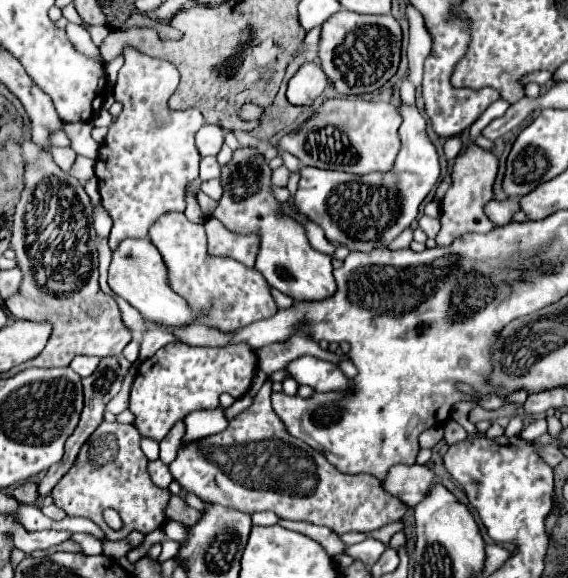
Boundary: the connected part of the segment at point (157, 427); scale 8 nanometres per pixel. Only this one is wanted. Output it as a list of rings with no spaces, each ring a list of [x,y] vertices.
[[[168,343],[156,351],[150,359],[142,361],[132,383],[130,411],[134,413],[134,427],[146,439],[162,441],[178,419],[198,409],[218,407],[220,393],[242,397],[250,389],[250,381],[256,373],[256,351],[248,345],[226,347],[192,347],[186,343]]]

